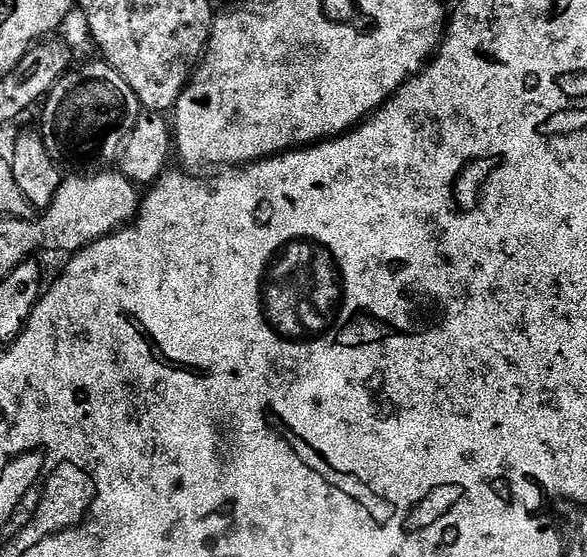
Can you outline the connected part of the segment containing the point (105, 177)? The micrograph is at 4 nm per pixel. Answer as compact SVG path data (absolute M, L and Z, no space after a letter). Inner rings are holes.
M92 172L89 178L68 178L61 181L56 199L52 201L50 214L60 218L56 222L56 246L60 250L75 252L83 246L88 246L91 242L97 242L105 234L115 231L121 224L135 219L136 211L139 210L142 201L141 195L136 195L137 187L131 182L125 174L113 172L113 174L100 174L104 172Z

